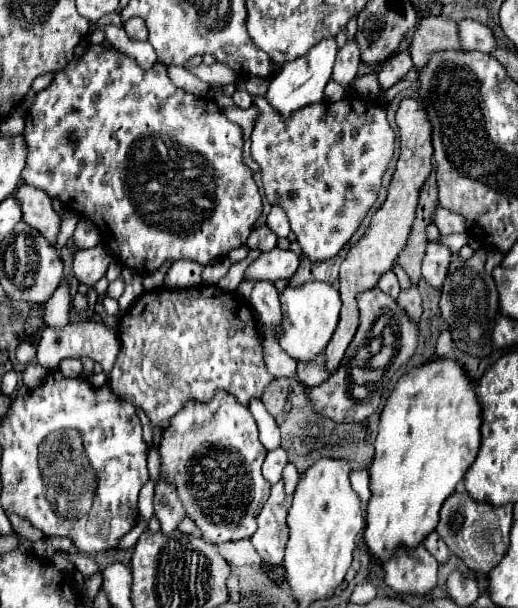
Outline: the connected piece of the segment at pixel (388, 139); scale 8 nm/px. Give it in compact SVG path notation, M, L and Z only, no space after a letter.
M253 95L251 99L253 107L259 109L251 135L251 153L261 167L261 181L269 203L277 203L285 209L291 231L311 261L325 261L337 255L375 203L381 175L393 157L395 133L387 123L385 107L377 101L345 97L335 103L311 103L309 107L301 107L301 111L293 111L289 119L281 119L281 113L273 111L265 97Z

